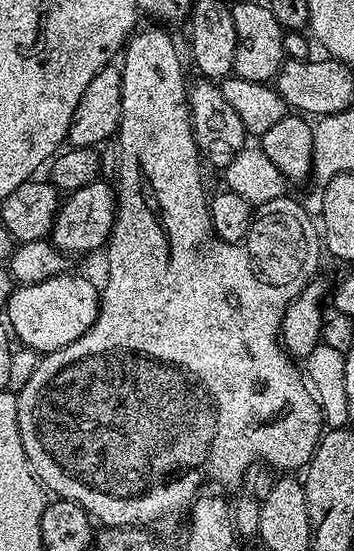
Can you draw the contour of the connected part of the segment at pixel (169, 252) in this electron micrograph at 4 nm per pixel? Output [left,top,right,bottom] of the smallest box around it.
[16,27,322,527]

